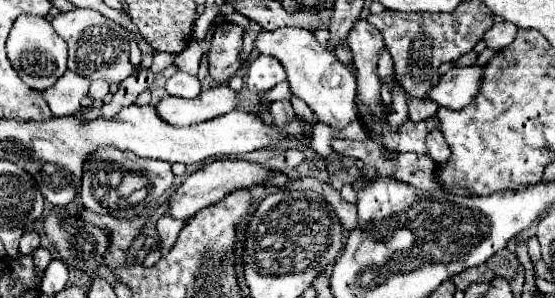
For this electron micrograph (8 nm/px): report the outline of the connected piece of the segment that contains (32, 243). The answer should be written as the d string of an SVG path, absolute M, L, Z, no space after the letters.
M25 232L21 242L19 242L19 252L21 254L33 254L41 246L41 238L37 232Z

